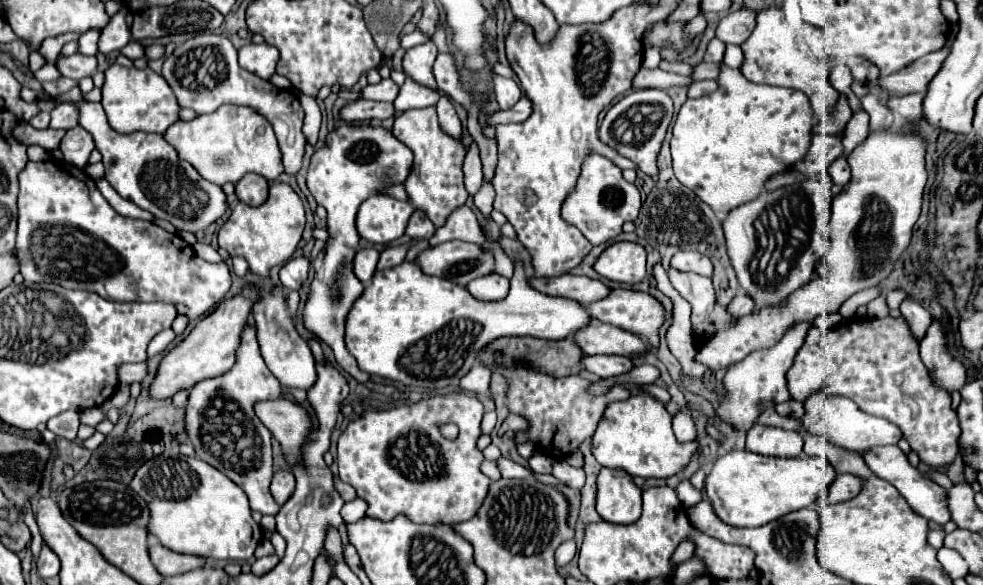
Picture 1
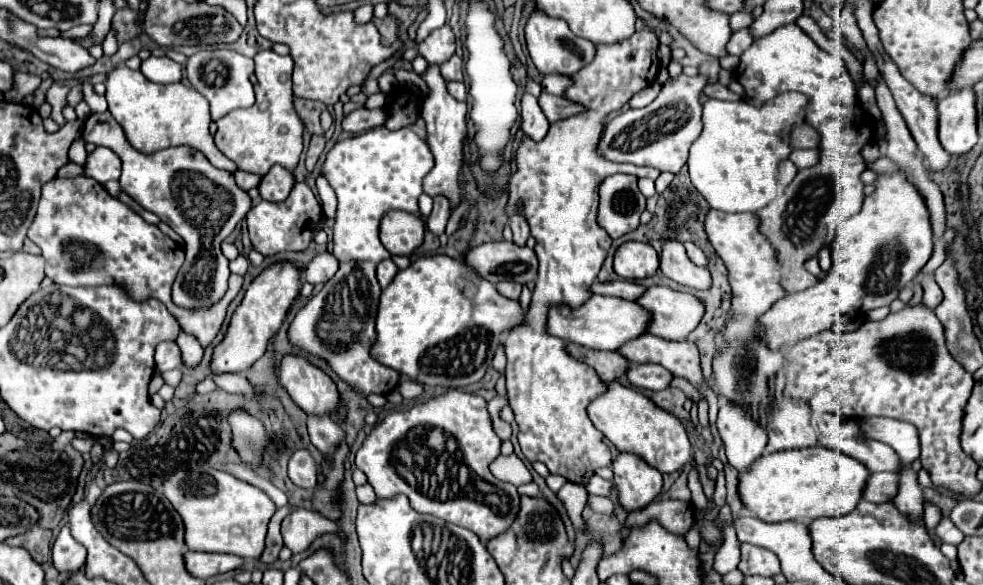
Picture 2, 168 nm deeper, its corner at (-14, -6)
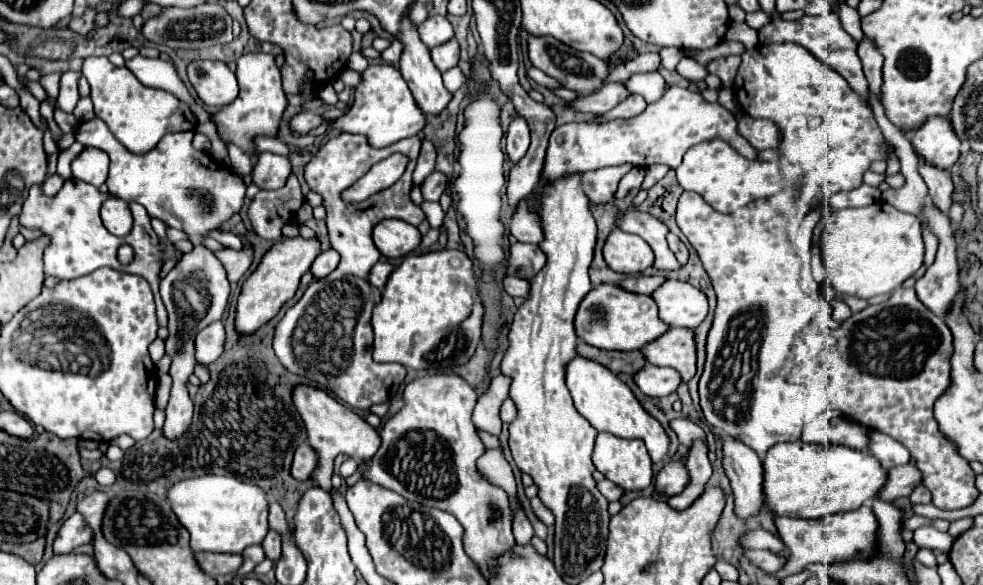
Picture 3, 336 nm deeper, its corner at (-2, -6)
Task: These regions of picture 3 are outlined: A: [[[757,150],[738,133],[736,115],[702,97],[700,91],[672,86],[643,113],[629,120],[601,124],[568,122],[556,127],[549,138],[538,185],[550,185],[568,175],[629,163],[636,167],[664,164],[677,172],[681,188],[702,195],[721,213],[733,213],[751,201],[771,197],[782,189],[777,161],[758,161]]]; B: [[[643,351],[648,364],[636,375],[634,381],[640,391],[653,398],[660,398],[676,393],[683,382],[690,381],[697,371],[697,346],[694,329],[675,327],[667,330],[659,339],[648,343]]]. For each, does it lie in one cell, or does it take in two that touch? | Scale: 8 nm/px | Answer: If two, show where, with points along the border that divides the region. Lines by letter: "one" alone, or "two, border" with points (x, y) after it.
A: two, border (756, 160), (746, 158), (724, 140), (714, 138), (694, 144), (683, 155), (674, 170)
B: two, border (648, 364), (671, 366), (679, 373), (683, 381)

